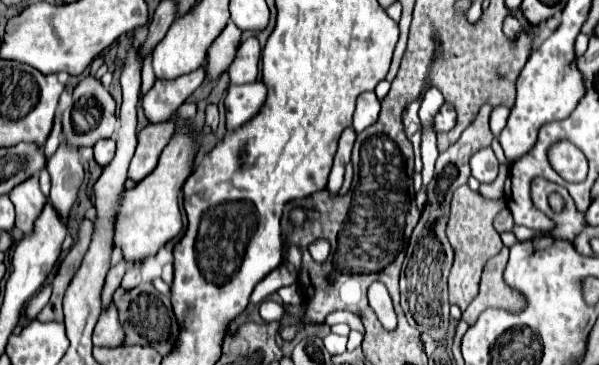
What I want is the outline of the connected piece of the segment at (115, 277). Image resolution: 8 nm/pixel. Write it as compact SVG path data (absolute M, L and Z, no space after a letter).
M122 260L122 262L118 262L116 266L112 266L112 268L110 268L108 278L106 278L106 286L104 286L104 294L102 294L102 306L104 306L104 308L108 306L108 302L110 302L112 294L116 292L116 288L120 286L122 276L126 274L126 270L128 270L128 262L126 262L126 260Z

